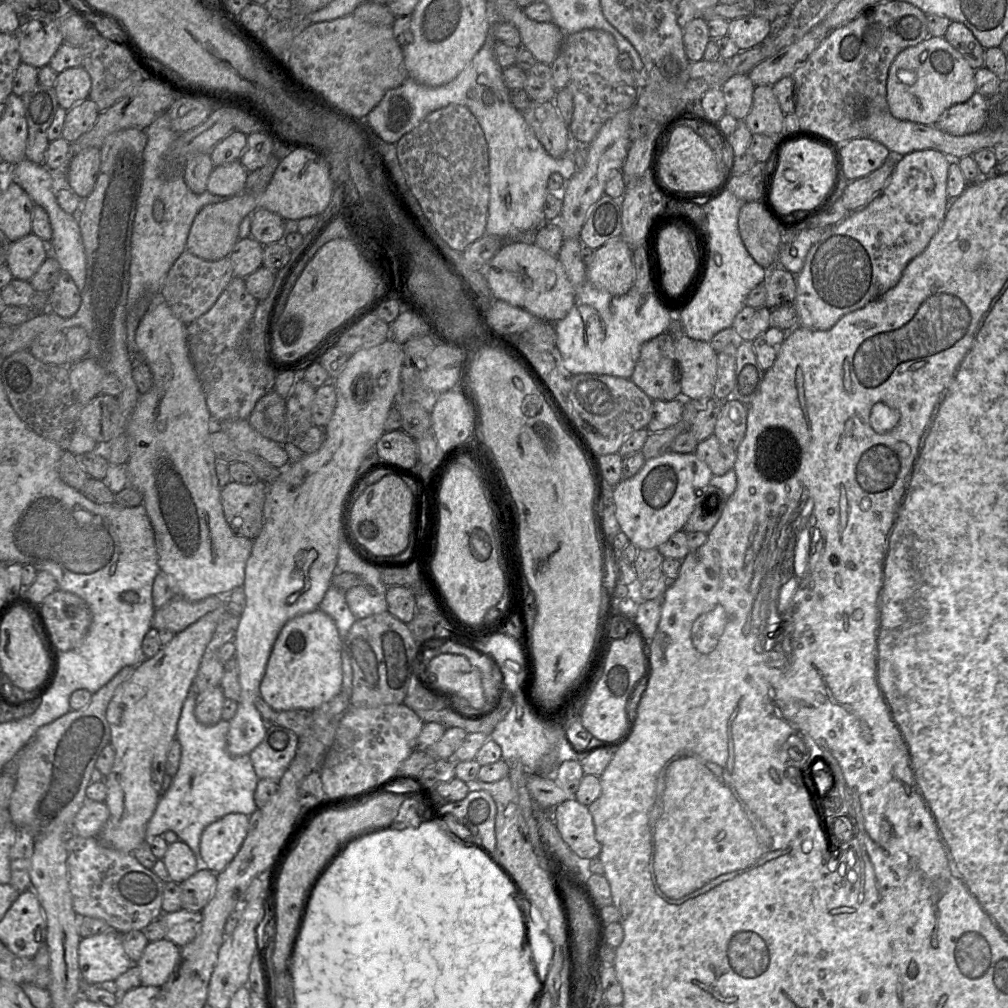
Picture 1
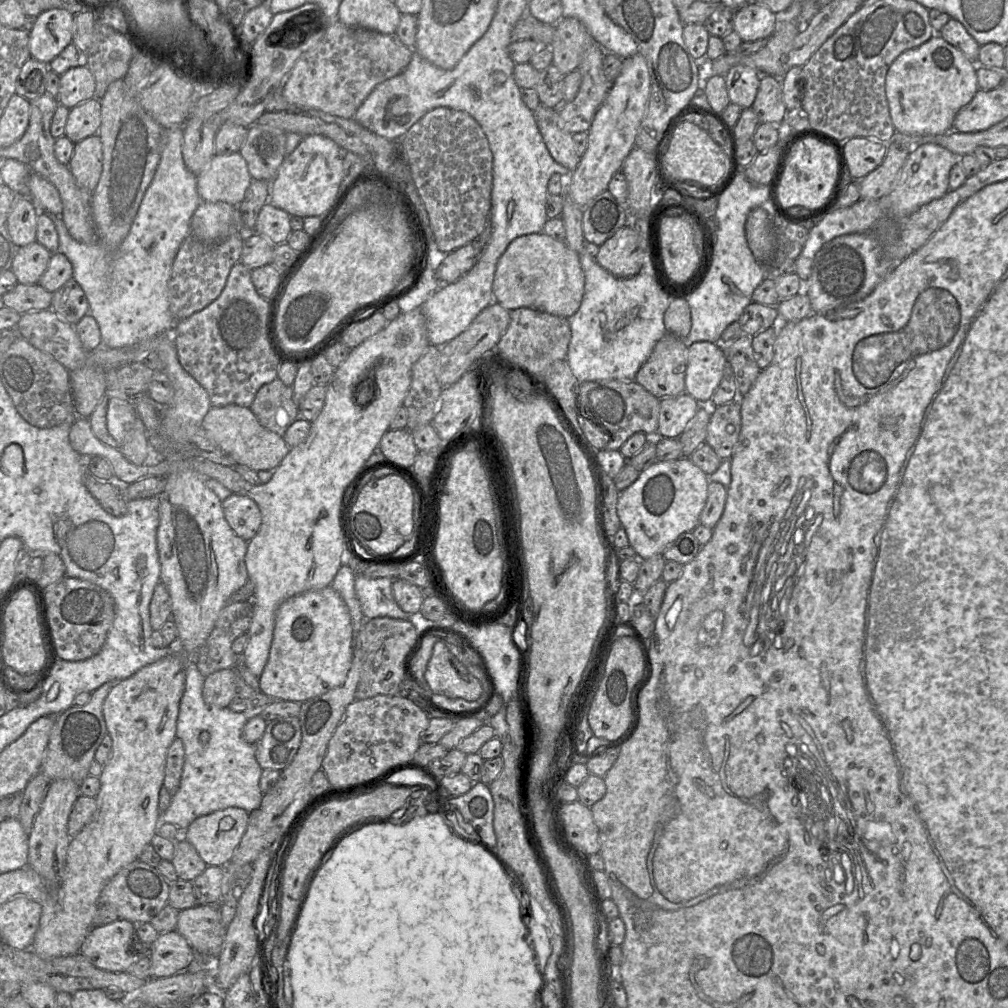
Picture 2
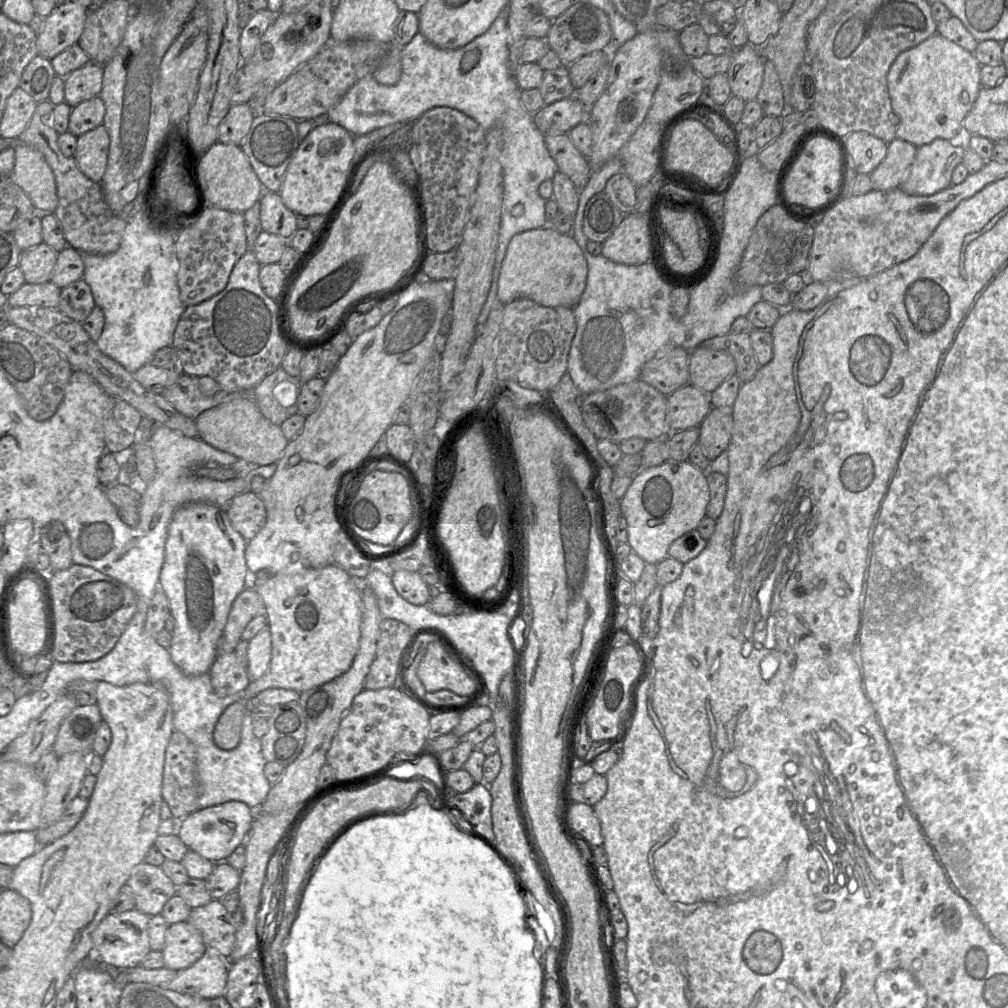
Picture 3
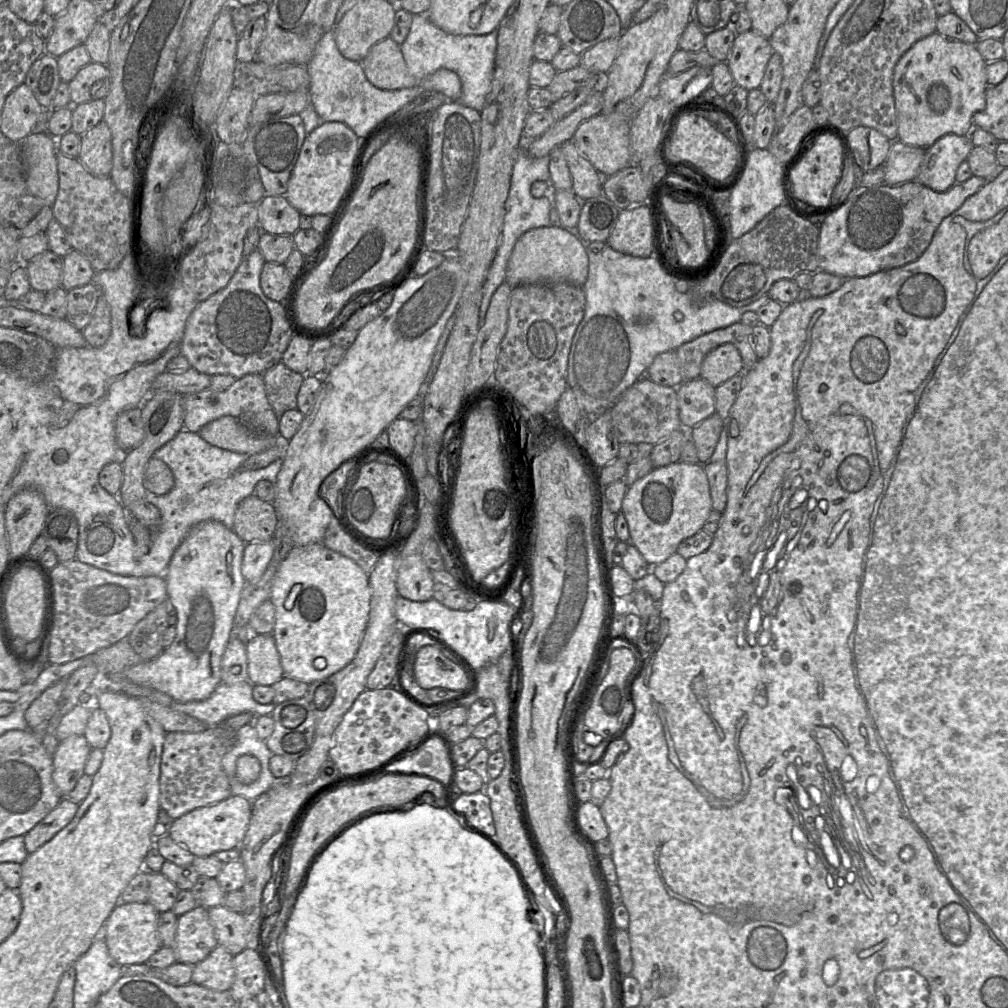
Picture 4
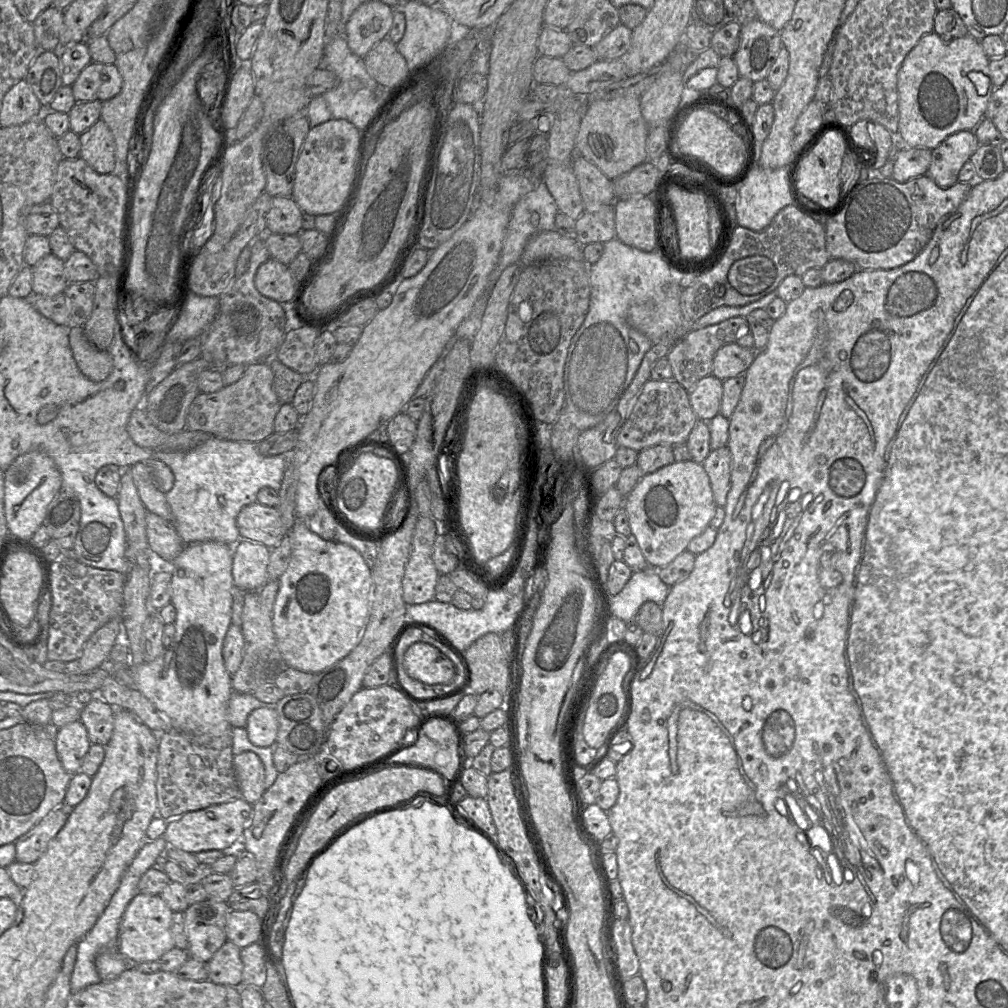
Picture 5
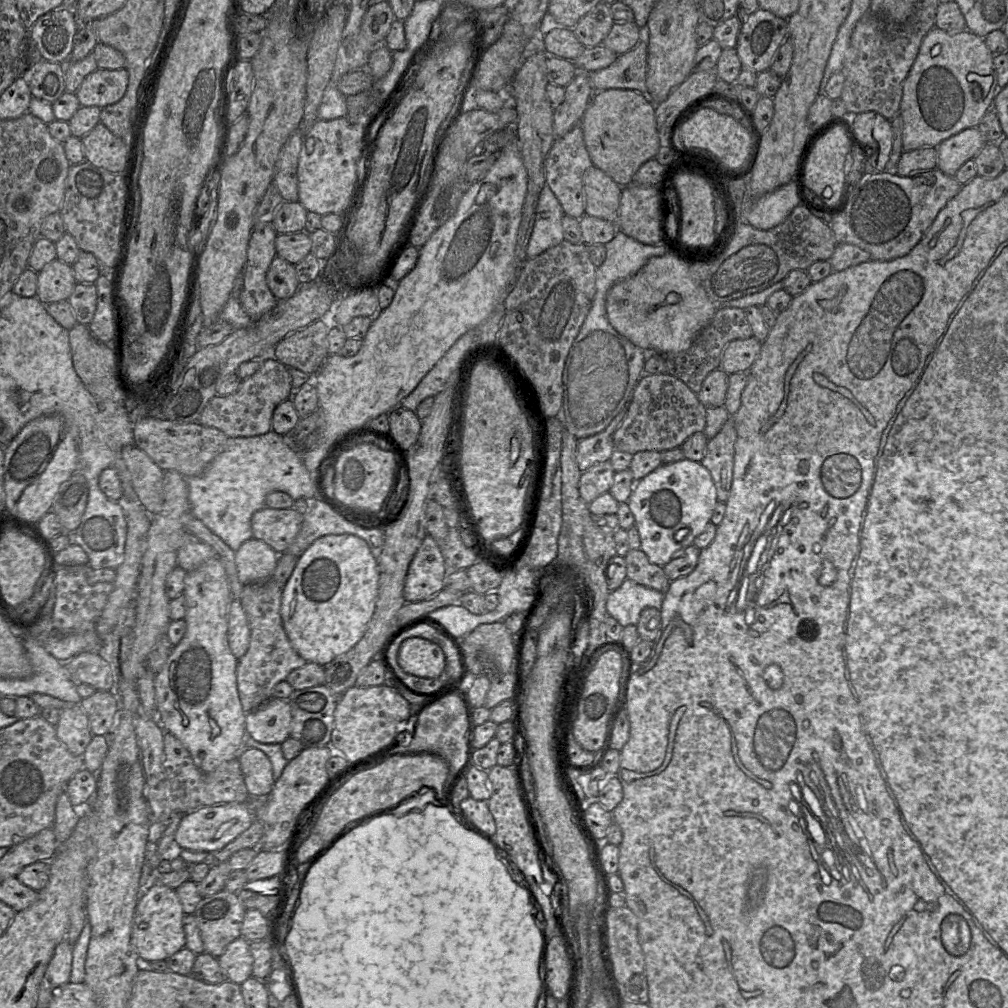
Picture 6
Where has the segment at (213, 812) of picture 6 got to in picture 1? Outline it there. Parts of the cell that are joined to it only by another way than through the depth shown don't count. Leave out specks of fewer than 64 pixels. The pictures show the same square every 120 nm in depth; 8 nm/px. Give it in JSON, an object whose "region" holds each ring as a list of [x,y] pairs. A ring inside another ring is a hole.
{"region":[[[230,813],[208,825],[200,838],[200,862],[218,874],[233,860],[248,832],[249,816]]]}

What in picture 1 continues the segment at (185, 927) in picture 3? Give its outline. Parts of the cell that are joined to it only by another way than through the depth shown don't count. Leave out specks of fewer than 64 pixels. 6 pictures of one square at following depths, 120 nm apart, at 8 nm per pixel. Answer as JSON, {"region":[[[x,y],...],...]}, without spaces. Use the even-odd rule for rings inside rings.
{"region":[[[167,938],[148,942],[140,959],[141,984],[162,987],[180,960],[180,947]]]}

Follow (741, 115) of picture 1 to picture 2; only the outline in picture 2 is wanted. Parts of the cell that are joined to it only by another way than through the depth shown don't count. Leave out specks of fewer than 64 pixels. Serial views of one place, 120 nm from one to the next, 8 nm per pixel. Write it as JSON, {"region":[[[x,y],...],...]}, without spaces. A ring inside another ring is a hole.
{"region":[[[737,65],[725,75],[730,102],[742,109],[751,108],[760,85],[761,74],[756,69]]]}

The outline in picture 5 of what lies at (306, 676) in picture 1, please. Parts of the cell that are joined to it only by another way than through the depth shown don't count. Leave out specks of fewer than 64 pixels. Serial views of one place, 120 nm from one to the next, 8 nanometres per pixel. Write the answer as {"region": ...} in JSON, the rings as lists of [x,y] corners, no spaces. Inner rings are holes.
{"region":[[[304,518],[296,519],[293,528],[289,531],[289,540],[291,542],[291,559],[286,571],[279,578],[279,590],[273,607],[273,629],[277,638],[278,648],[287,666],[304,672],[318,674],[346,657],[358,645],[370,612],[372,569],[355,548],[344,543],[321,538],[310,530]]]}

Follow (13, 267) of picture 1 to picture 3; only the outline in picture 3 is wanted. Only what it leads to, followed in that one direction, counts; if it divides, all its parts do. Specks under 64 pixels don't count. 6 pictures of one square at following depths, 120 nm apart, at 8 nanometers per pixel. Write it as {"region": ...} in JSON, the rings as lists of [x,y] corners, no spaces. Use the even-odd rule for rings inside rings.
{"region":[[[45,243],[20,253],[18,267],[27,284],[42,284],[50,281],[58,253]]]}

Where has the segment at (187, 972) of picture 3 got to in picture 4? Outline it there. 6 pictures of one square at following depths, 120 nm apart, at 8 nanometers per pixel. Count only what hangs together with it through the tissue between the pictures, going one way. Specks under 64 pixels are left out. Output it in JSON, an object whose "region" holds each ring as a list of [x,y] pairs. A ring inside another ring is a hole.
{"region":[[[218,945],[204,960],[193,966],[191,982],[215,991],[229,991],[235,978],[233,958],[234,956],[230,952]]]}

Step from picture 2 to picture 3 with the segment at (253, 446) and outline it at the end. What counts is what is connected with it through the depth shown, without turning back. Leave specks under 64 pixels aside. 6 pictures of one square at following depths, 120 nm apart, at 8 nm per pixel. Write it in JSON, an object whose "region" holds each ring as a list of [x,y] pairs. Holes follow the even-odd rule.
{"region":[[[238,397],[205,410],[195,420],[199,437],[212,447],[257,466],[277,463],[289,441],[280,426],[266,419],[252,397]]]}

